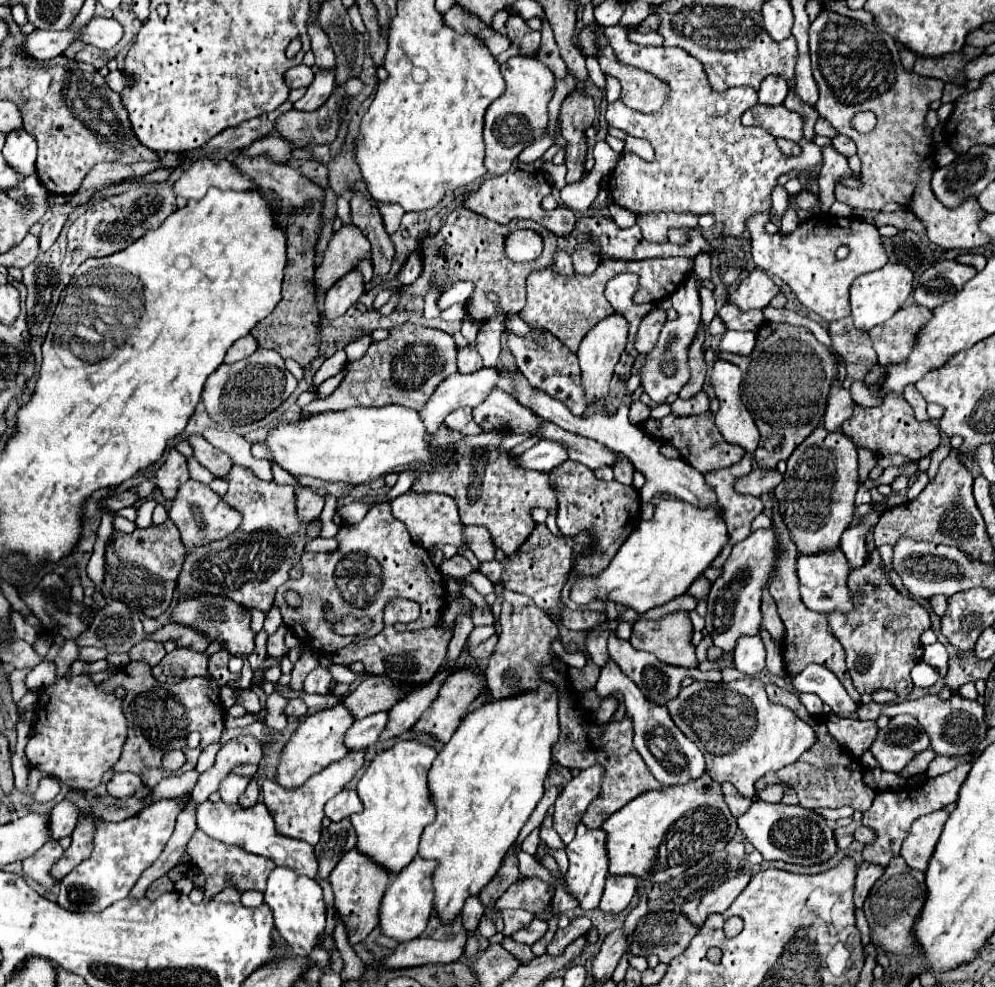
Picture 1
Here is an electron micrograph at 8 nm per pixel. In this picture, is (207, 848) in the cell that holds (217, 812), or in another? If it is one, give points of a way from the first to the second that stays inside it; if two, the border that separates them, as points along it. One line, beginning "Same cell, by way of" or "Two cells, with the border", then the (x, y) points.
Two cells, with the border (198, 828), (209, 837), (220, 841), (223, 845), (240, 846), (240, 848), (249, 853), (268, 857), (275, 863), (276, 867)

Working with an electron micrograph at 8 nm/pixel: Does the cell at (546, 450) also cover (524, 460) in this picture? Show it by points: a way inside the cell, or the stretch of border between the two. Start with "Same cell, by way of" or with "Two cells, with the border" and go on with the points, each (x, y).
Same cell, by way of (532, 454)

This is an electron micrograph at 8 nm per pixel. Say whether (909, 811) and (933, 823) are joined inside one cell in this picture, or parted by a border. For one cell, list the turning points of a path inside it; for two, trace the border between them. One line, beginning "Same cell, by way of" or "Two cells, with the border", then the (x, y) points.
Two cells, with the border (900, 856), (903, 841), (906, 839), (911, 825), (923, 815), (944, 809)

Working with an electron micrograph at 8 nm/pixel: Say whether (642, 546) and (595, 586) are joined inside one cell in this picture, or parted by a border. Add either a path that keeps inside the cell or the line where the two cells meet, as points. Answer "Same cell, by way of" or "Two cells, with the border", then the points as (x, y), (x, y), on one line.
Same cell, by way of (643, 547), (637, 562)

